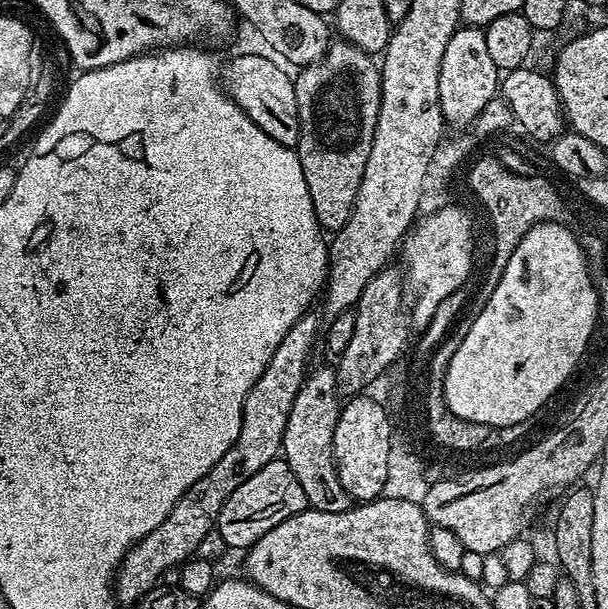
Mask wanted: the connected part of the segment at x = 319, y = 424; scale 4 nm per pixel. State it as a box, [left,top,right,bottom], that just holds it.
[282,367,354,512]

